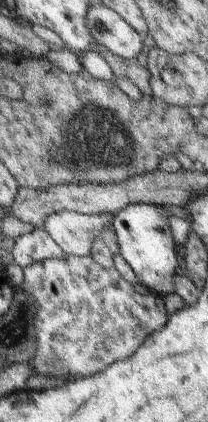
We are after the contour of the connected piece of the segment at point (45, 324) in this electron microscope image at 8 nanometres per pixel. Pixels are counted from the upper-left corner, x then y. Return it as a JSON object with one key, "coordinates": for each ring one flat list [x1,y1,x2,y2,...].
{"coordinates":[[67,255,65,260,43,260,24,269,24,286,35,298,39,354,30,362,39,374,81,378,105,372,113,362,131,358,147,338,170,321,161,295,141,294,117,268,107,270,94,255]]}

